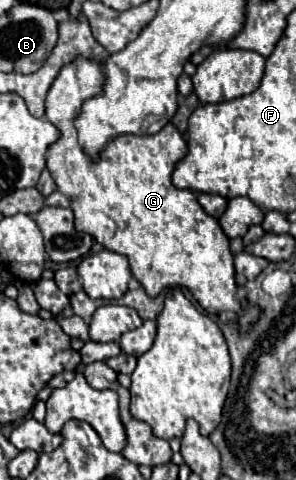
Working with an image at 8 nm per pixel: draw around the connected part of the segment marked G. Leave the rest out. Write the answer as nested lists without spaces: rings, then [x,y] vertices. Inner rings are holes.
[[[75,58],[61,68],[45,100],[45,118],[61,132],[59,140],[47,148],[45,162],[47,170],[51,172],[57,184],[57,190],[65,194],[71,202],[71,210],[75,214],[75,228],[79,232],[91,234],[107,250],[127,256],[131,274],[151,298],[155,298],[165,286],[185,286],[209,314],[217,314],[223,310],[233,312],[237,316],[241,332],[245,332],[253,324],[253,318],[257,318],[257,310],[247,308],[245,300],[235,298],[237,284],[233,280],[233,254],[229,250],[229,238],[221,230],[219,222],[213,216],[205,214],[205,210],[201,210],[191,190],[177,190],[171,182],[173,168],[187,152],[187,144],[181,132],[169,122],[165,128],[159,130],[159,134],[117,136],[103,146],[103,150],[99,152],[99,160],[91,160],[91,156],[85,154],[79,146],[77,128],[73,122],[81,114],[81,104],[103,92],[103,82],[105,62]]]

